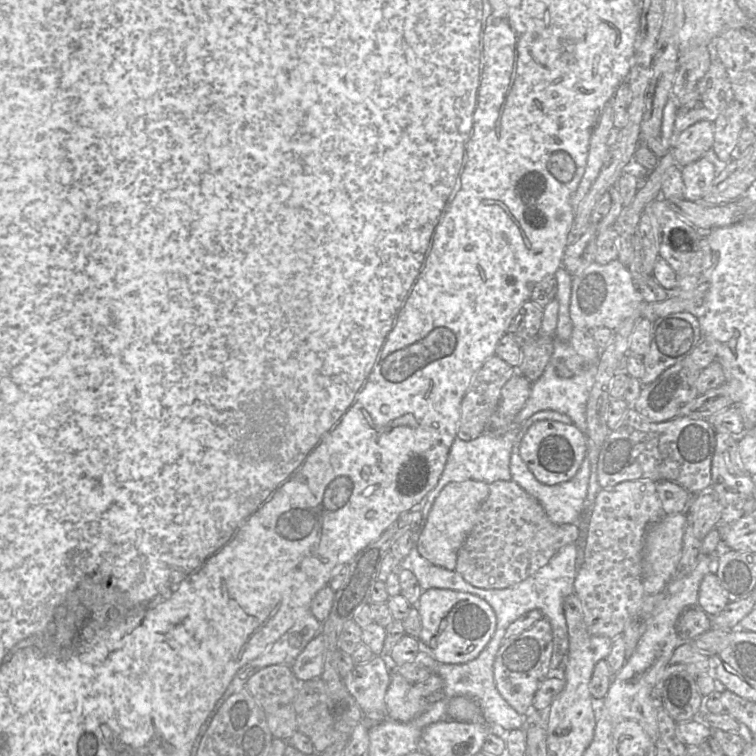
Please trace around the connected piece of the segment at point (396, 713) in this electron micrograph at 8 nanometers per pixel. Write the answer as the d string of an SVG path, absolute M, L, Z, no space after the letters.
M392 666L392 679L386 692L385 703L387 705L387 717L391 720L399 722L409 722L428 708L427 700L421 695L417 684L411 683L399 673L393 672L393 666Z

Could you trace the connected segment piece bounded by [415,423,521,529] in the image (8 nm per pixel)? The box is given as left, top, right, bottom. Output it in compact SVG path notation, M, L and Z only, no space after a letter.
M511 424L502 434L481 434L476 439L464 441L456 437L450 447L444 470L436 486L424 497L421 505L415 509L421 512L421 525L423 529L428 518L432 505L440 491L450 482L463 482L466 480L481 481L486 484L498 480L511 480L510 474L510 455L513 443L520 430L521 425Z

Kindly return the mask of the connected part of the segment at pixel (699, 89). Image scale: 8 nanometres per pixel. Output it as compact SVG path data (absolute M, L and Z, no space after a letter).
M712 58L708 71L690 93L689 101L679 104L679 110L674 122L674 137L698 121L714 122L732 100L734 100L734 94L725 67L719 58Z

